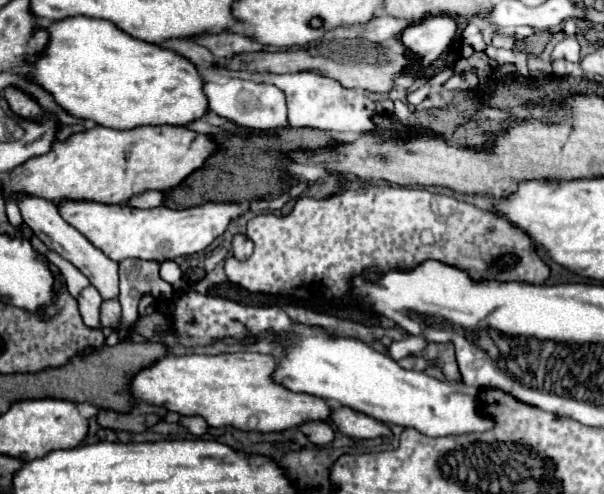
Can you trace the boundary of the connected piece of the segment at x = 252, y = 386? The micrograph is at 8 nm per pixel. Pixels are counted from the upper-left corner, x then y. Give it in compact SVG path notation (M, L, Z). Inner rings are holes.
M218 354L218 356L166 356L152 368L132 378L136 398L156 406L164 406L180 416L202 416L210 426L234 426L254 432L284 432L306 422L326 422L332 408L316 398L288 392L272 380L278 362L268 354Z

